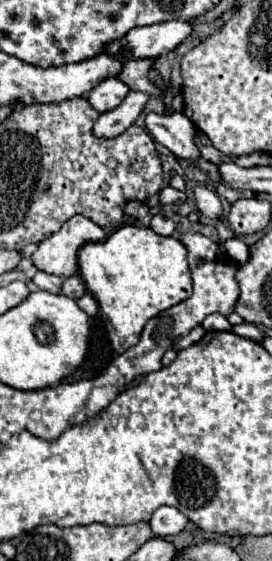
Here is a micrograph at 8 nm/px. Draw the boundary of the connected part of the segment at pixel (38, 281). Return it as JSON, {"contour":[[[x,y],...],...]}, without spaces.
{"contour":[[[38,270],[38,272],[34,274],[32,282],[34,282],[40,290],[46,290],[46,292],[52,292],[52,294],[60,294],[60,292],[62,292],[62,282],[64,282],[64,278]]]}

